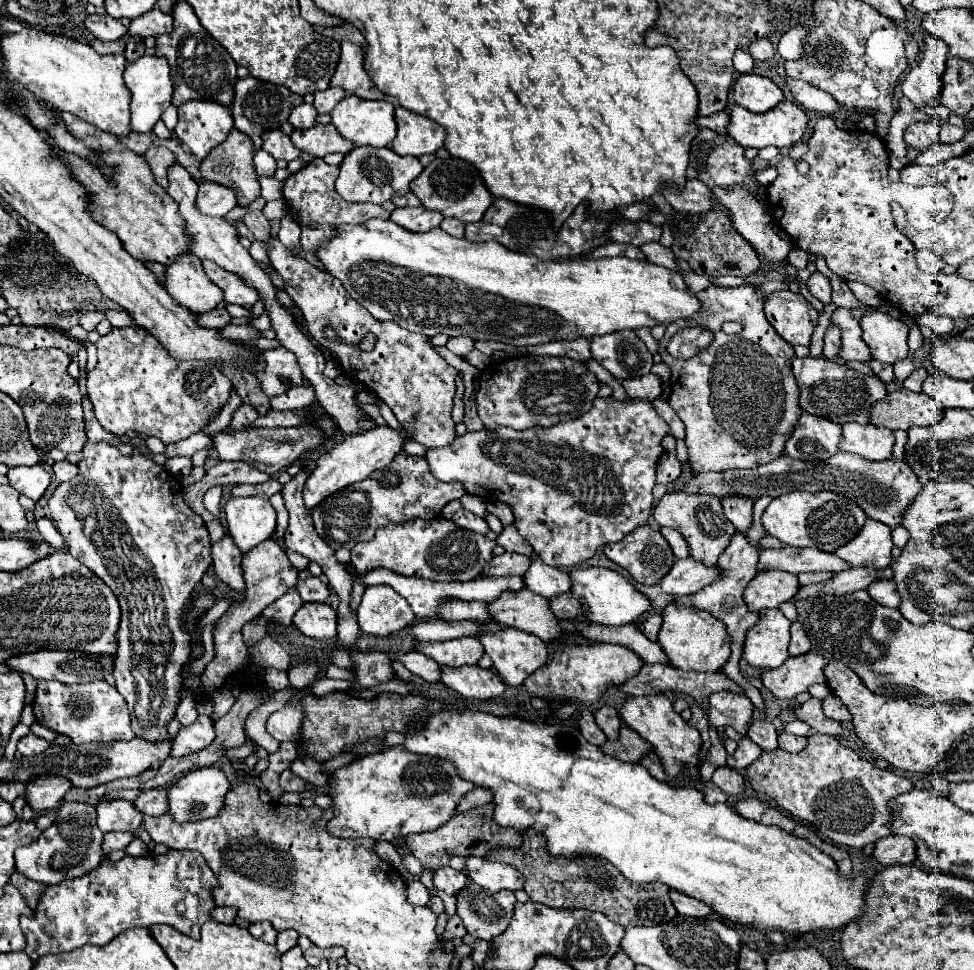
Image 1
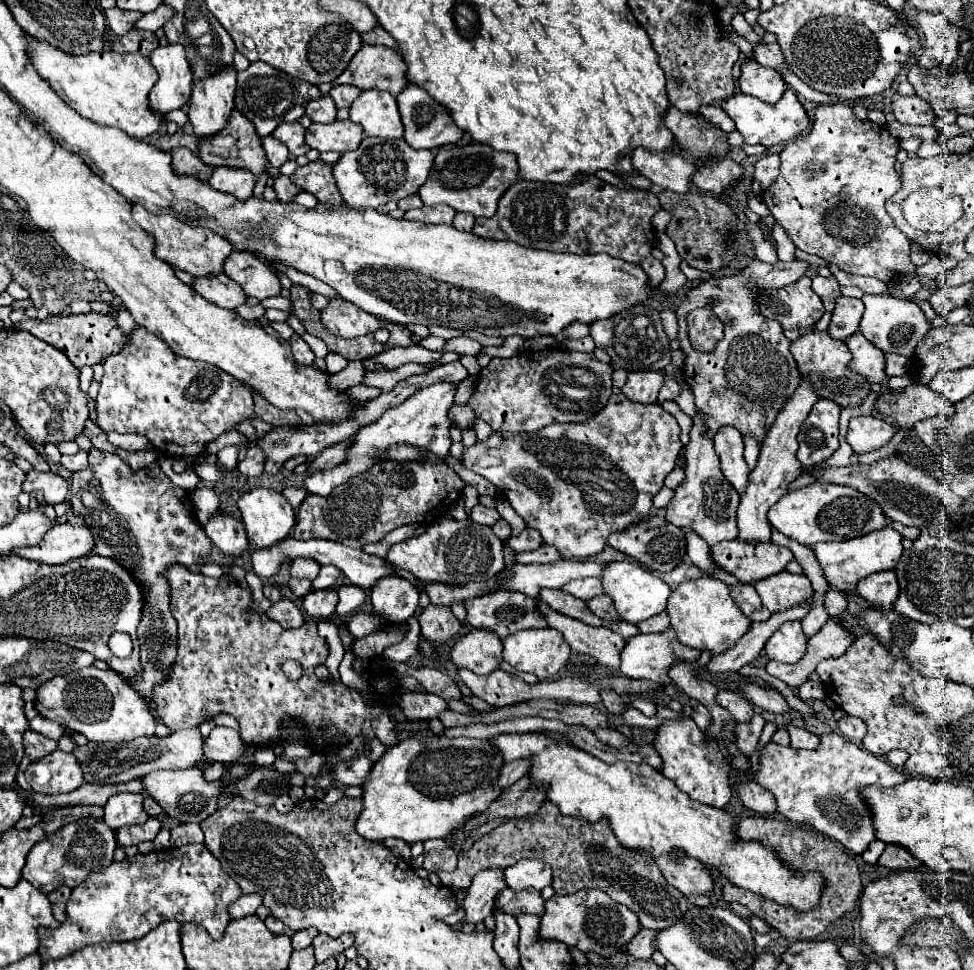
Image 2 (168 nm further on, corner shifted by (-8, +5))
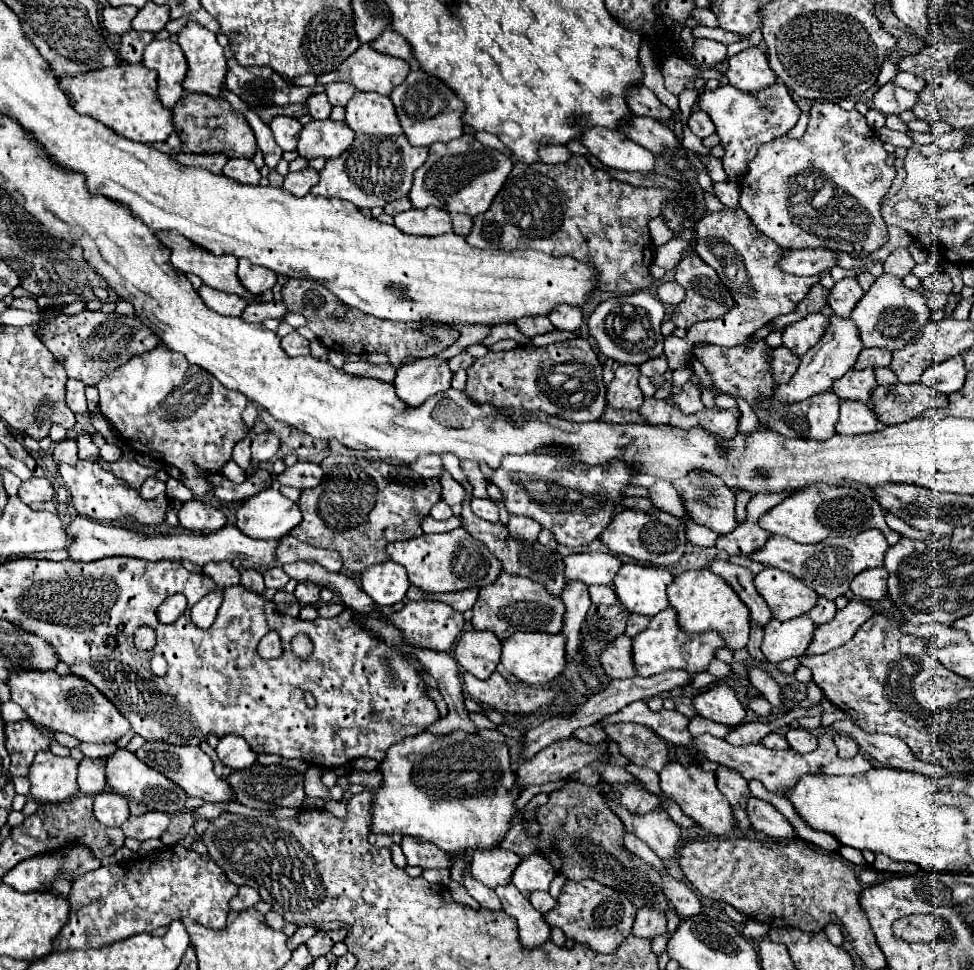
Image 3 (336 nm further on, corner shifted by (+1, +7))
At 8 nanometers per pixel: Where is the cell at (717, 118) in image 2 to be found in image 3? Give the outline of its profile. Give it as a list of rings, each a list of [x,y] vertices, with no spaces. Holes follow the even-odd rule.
[[[701,110],[692,112],[687,124],[691,131],[700,139],[704,139],[716,131],[716,127],[710,117]]]

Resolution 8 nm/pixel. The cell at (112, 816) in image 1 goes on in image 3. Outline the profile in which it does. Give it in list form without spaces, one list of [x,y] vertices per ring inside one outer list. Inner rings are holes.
[[[110,791],[98,793],[94,795],[94,815],[102,825],[118,827],[130,817],[128,799]]]

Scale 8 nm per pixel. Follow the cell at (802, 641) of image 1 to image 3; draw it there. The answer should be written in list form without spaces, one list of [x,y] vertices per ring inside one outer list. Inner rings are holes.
[[[820,597],[820,599],[818,599],[818,605],[816,605],[812,611],[808,611],[808,617],[810,617],[816,625],[824,625],[826,621],[832,621],[832,619],[834,619],[836,611],[838,611],[838,609],[836,609],[834,601],[828,601],[828,599]]]

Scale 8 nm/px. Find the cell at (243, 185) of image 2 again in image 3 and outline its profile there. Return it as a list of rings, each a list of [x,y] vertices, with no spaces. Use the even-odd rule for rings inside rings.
[[[230,159],[224,167],[224,175],[248,185],[260,183],[260,171],[252,163],[252,159]]]

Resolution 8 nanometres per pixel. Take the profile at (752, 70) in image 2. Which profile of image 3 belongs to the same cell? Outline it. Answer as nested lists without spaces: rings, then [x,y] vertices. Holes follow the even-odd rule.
[[[748,47],[738,55],[728,59],[728,81],[730,85],[738,87],[740,91],[758,91],[772,83],[776,83],[776,75],[768,65],[766,53],[758,47]]]

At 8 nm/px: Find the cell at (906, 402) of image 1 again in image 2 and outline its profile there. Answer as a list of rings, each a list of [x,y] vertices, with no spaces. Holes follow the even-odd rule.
[[[911,383],[901,391],[883,391],[875,401],[875,409],[881,415],[891,417],[905,431],[913,429],[917,421],[933,419],[939,415],[953,417],[955,413],[947,399],[941,399],[941,395],[923,383]]]

